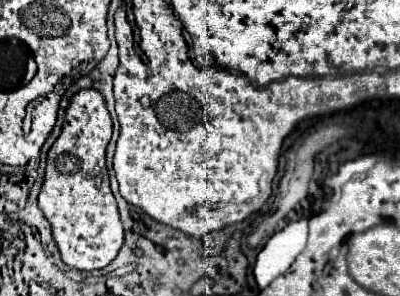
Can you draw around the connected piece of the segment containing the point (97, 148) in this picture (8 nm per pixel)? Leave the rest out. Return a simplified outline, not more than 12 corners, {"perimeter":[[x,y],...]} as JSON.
{"perimeter":[[103,95],[71,99],[39,207],[63,261],[107,267],[123,245]]}

